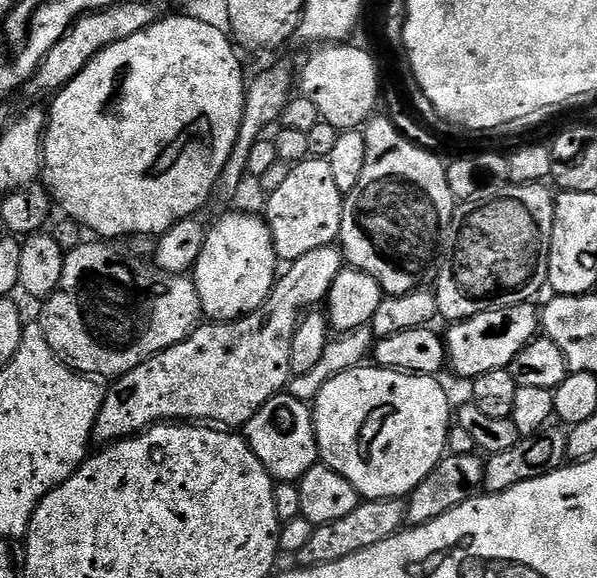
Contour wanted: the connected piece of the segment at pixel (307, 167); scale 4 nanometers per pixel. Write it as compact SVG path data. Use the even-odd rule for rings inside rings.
M304 159L290 166L279 189L268 192L263 218L273 238L278 260L294 263L314 249L332 247L341 238L345 196L335 182L335 172L328 159Z

